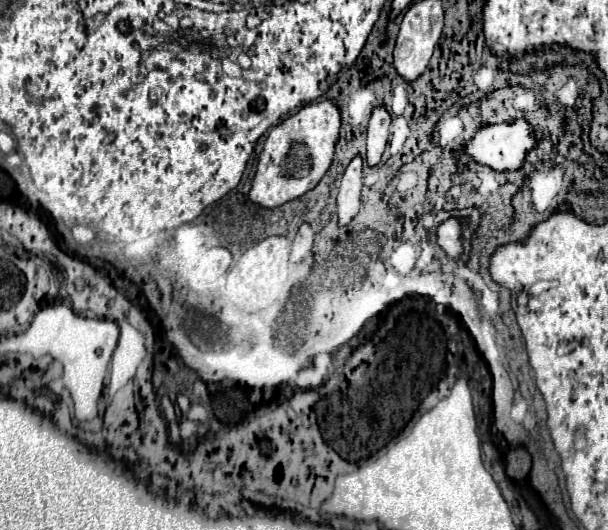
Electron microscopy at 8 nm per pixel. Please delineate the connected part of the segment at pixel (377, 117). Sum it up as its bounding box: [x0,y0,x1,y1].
[366,107,390,167]

